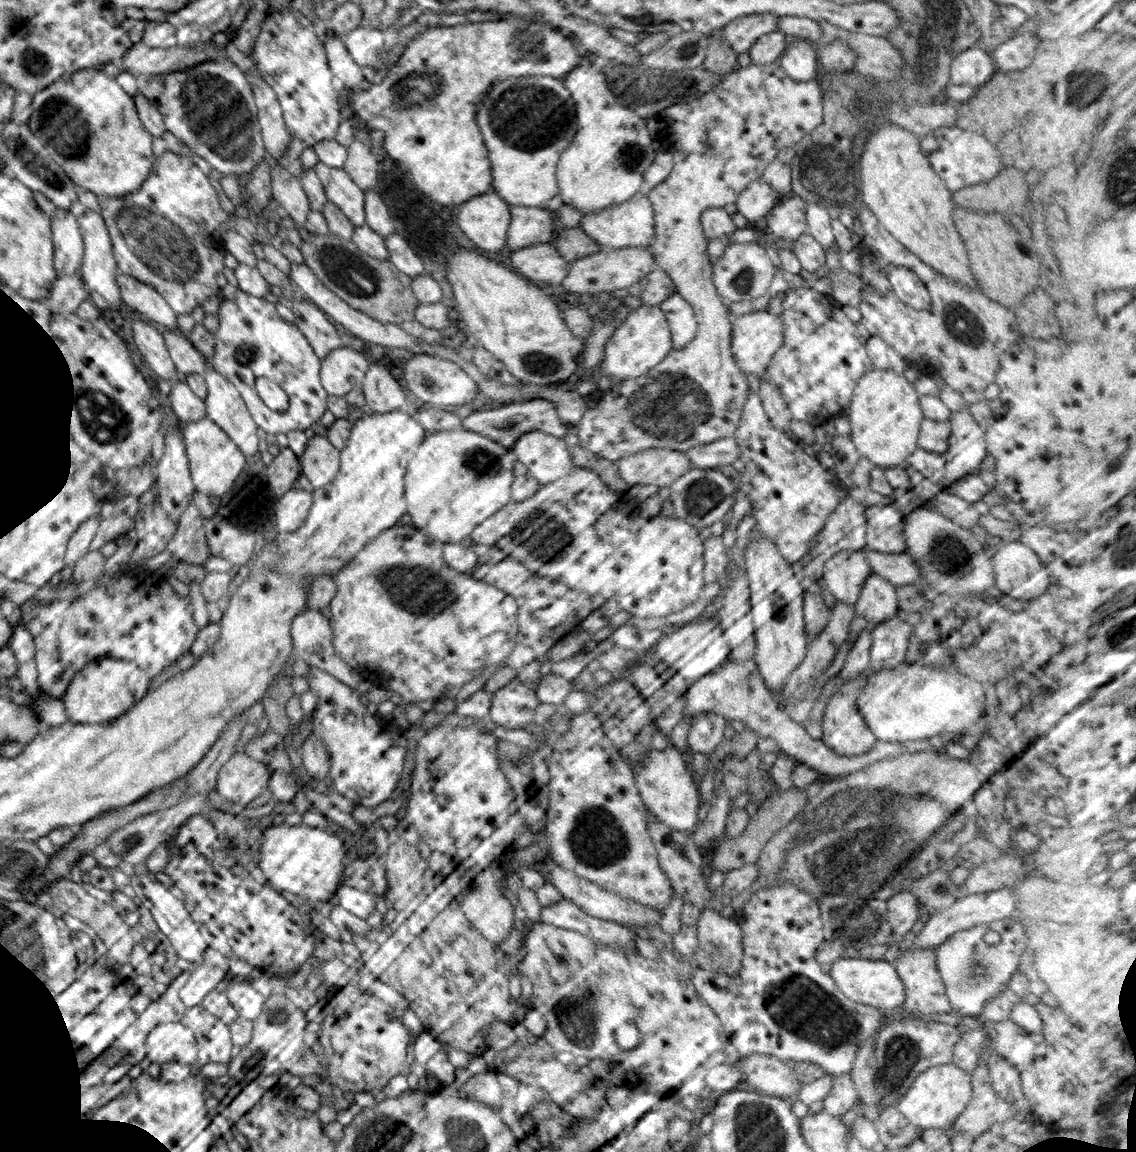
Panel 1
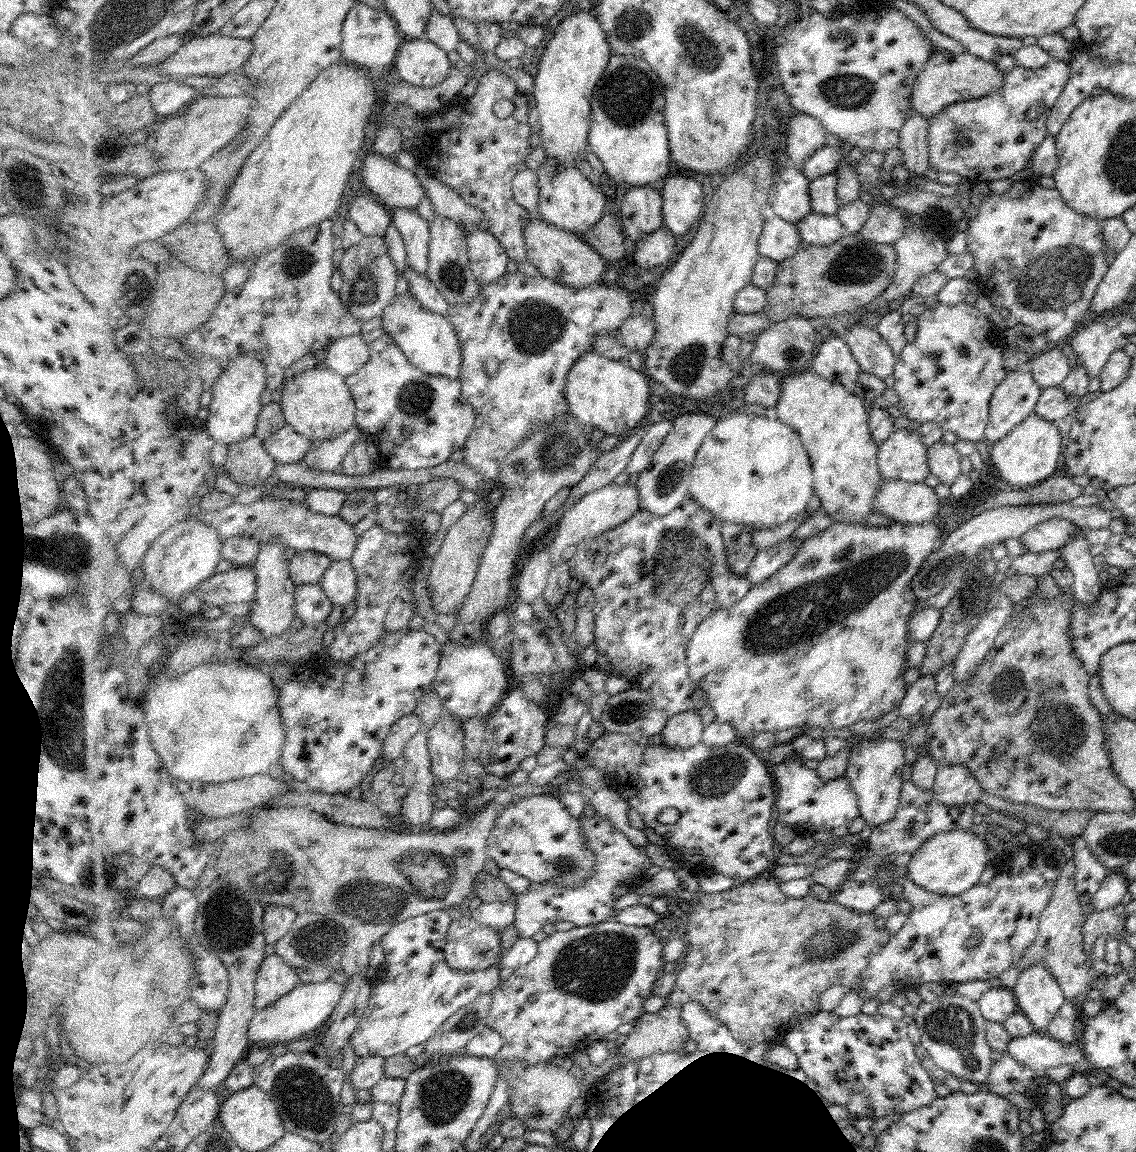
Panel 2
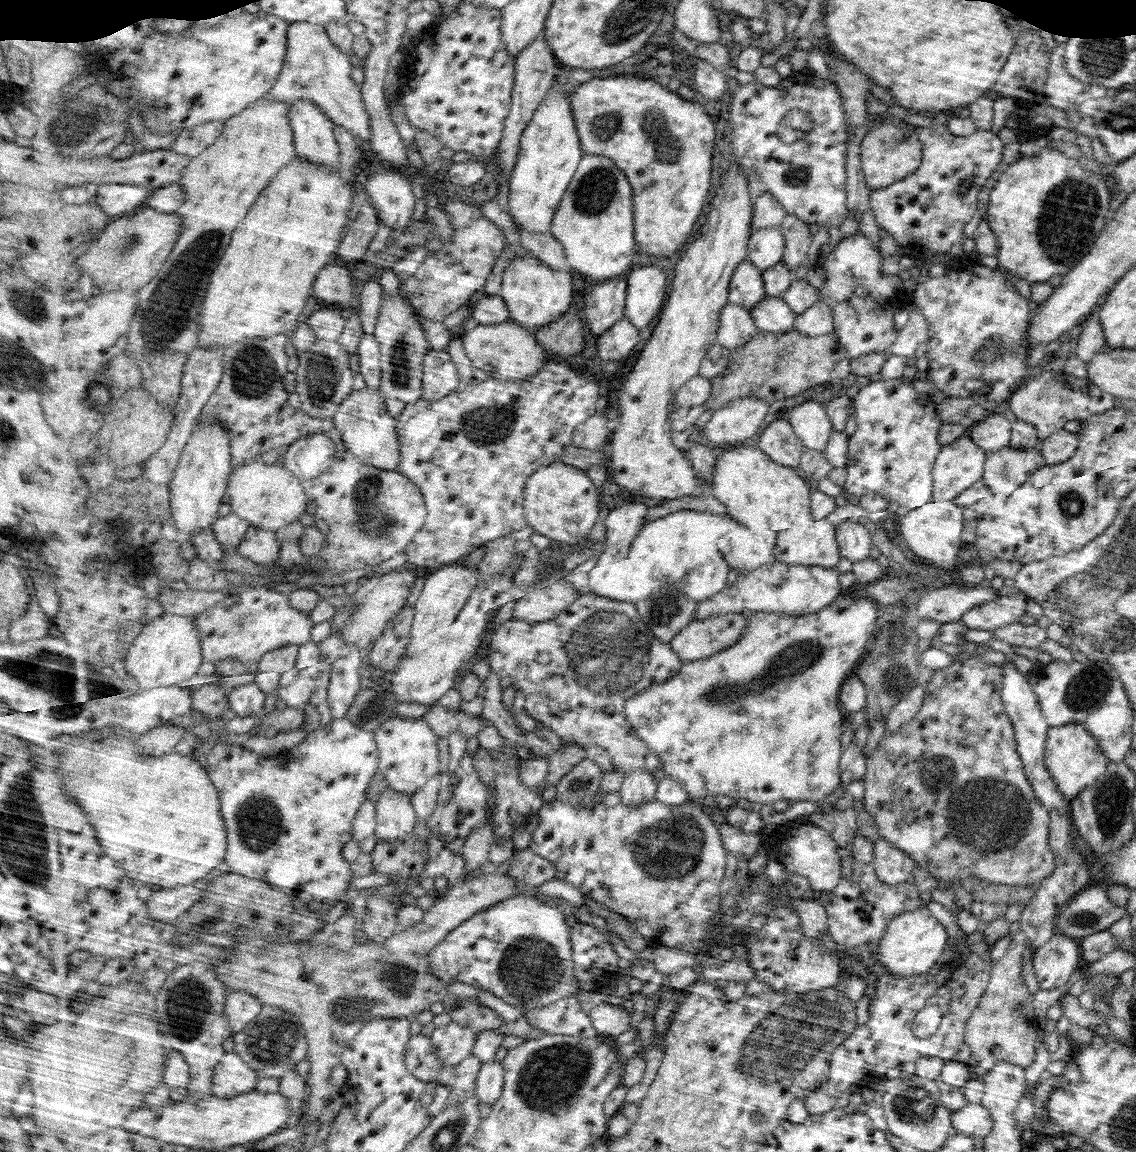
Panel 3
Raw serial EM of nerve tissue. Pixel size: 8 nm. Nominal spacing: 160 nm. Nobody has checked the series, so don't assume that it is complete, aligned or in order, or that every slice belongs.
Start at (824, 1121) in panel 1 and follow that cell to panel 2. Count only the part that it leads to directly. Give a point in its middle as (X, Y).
(358, 1149)

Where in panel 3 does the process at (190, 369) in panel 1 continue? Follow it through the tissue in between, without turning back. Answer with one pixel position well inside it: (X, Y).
(992, 433)

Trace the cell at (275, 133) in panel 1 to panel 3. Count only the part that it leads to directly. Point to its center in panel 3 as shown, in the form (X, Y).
(889, 153)

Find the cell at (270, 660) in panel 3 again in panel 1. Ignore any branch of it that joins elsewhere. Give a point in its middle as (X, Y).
(885, 529)

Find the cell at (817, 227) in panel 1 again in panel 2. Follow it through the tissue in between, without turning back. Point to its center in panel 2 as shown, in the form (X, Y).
(371, 219)

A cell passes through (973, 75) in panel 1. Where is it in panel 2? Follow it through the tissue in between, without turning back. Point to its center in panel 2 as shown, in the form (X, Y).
(168, 99)

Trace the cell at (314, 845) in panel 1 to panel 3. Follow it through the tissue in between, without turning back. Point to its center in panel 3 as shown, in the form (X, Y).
(911, 942)

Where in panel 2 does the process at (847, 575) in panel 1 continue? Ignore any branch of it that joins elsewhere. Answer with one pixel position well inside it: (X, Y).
(338, 581)

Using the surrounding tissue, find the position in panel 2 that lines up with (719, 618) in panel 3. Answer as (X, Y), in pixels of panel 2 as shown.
(802, 529)

